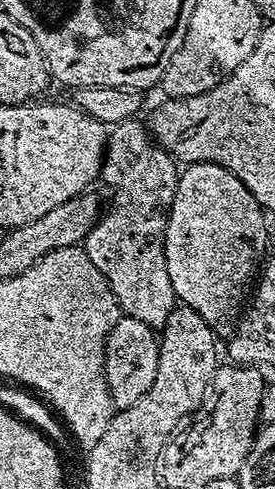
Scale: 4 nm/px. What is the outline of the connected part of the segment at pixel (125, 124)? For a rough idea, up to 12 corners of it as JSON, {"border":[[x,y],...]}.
{"border":[[139,119],[110,130],[111,206],[81,242],[120,310],[177,304],[165,231],[181,169]]}

